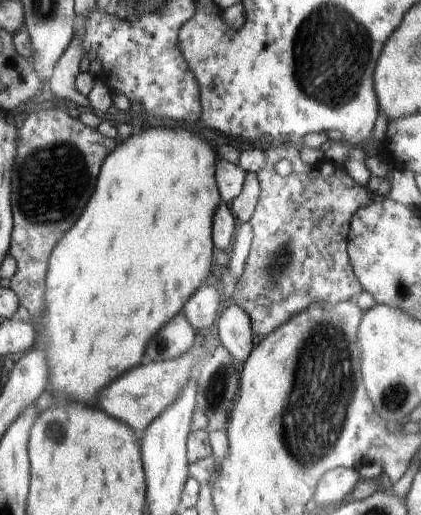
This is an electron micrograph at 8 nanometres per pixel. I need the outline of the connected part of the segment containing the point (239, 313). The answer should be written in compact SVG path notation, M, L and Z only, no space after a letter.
M229 302L217 323L217 335L232 360L241 366L254 348L252 327L247 313Z

